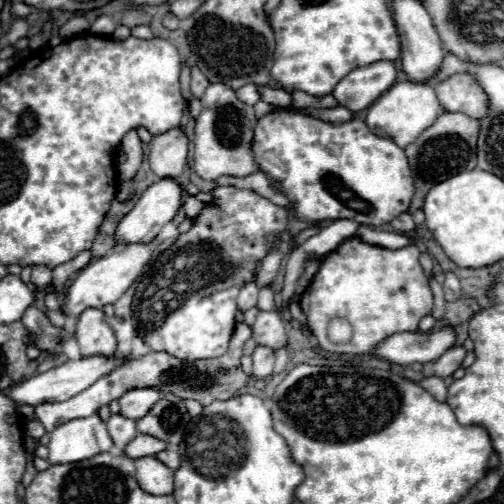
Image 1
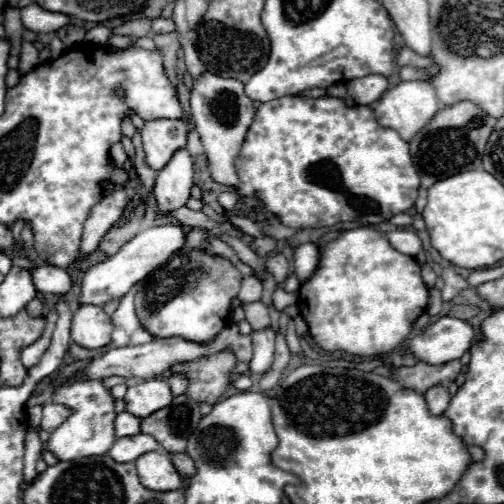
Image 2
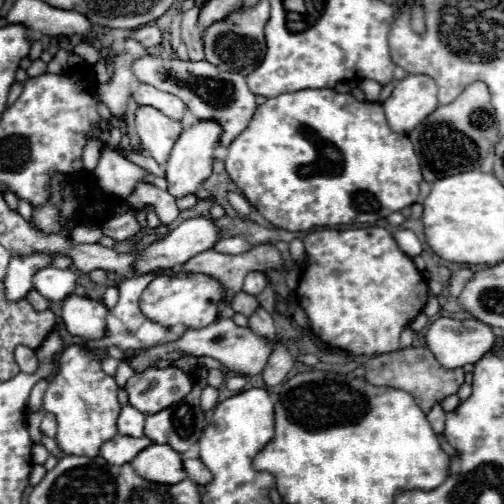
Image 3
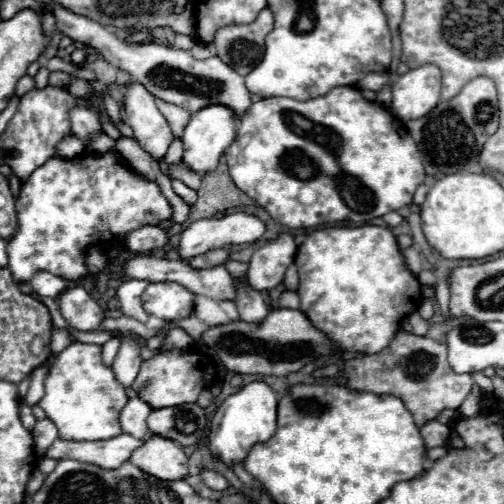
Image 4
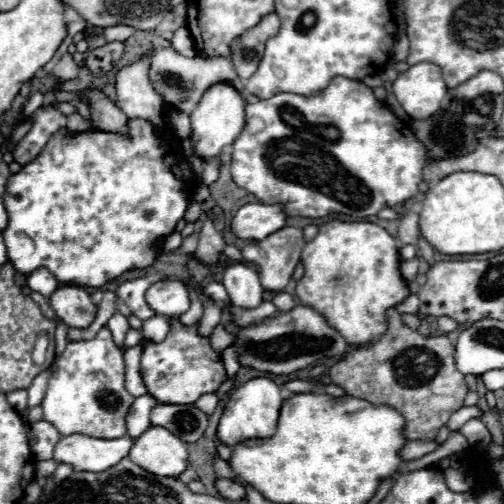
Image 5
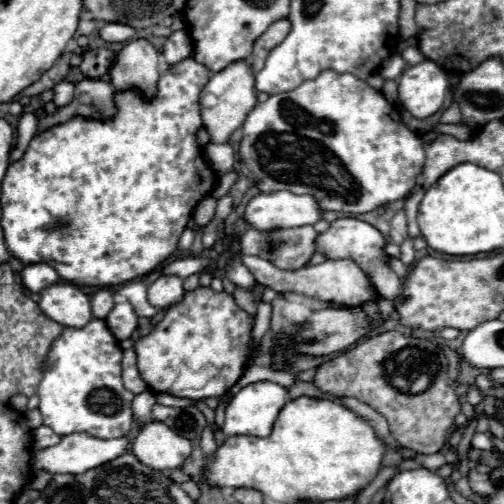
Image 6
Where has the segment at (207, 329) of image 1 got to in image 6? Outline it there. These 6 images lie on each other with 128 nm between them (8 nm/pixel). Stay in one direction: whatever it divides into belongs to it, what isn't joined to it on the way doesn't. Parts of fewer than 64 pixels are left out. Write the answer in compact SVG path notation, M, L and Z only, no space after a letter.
M160 276L148 286L148 302L156 308L170 308L180 302L184 296L182 278L178 276Z

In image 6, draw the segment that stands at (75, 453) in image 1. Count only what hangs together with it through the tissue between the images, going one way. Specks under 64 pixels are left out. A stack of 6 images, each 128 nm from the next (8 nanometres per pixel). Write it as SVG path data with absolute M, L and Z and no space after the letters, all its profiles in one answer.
M92 318L84 328L64 328L42 364L38 410L42 412L44 424L60 436L74 432L104 440L126 436L134 422L134 394L122 384L120 362L122 348L104 320Z

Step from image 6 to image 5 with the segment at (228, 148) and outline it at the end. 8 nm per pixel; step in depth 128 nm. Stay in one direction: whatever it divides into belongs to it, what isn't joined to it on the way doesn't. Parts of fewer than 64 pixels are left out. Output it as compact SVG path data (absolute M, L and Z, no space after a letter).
M210 158L210 160L202 160L202 164L204 164L202 180L204 180L206 186L210 186L210 184L214 184L214 182L218 180L218 176L220 176L220 162L218 162L218 158Z

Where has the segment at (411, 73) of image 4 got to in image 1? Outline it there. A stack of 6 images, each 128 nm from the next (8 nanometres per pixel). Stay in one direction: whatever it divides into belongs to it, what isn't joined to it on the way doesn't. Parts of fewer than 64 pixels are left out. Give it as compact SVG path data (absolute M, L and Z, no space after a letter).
M406 80L388 88L388 92L384 92L384 96L380 96L368 108L366 124L374 132L378 132L378 136L392 136L402 148L406 148L408 144L412 144L412 140L416 140L416 136L420 136L420 132L424 132L424 128L434 124L440 112L442 112L442 106L430 84L416 84Z

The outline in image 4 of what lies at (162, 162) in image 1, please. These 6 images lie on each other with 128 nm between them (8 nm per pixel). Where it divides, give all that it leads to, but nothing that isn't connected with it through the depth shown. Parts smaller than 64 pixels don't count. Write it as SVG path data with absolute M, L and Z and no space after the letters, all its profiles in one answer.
M132 80L124 94L126 124L134 130L134 138L156 160L164 158L174 136L166 118L156 106L156 98L138 82Z

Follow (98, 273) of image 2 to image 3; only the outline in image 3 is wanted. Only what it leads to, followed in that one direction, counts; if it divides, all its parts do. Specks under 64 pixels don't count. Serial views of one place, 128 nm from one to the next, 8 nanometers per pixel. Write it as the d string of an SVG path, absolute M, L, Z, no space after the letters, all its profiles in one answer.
M190 218L190 220L182 222L176 230L166 234L160 242L154 242L148 248L140 250L140 260L136 262L136 272L148 274L148 272L156 272L156 270L162 270L162 268L178 268L178 264L186 264L192 256L214 248L218 244L220 236L222 236L222 230L214 224L214 220L210 220L210 218Z

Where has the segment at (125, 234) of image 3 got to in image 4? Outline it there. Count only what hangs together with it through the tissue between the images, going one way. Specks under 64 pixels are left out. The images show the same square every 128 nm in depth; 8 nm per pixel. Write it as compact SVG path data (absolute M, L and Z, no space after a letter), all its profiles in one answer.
M160 226L140 228L126 236L126 246L130 248L132 254L150 254L158 248L164 248L166 244L168 244L168 234Z

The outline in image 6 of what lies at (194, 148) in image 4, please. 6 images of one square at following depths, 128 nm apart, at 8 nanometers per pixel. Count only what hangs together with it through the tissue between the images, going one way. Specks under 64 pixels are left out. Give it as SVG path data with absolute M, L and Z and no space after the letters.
M236 60L224 70L212 74L210 82L200 92L200 112L204 120L204 128L210 132L212 142L226 142L230 134L242 126L248 112L256 106L256 86L254 86L254 70L246 60Z

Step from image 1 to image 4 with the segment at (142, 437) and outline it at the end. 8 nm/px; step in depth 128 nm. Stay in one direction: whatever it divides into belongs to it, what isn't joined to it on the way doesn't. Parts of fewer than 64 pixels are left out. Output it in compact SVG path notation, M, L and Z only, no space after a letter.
M120 434L116 438L108 438L100 442L76 442L76 440L58 438L52 444L52 448L46 452L46 456L54 460L72 458L78 462L86 462L86 464L94 464L98 468L110 470L126 462L140 444L144 442L128 434Z

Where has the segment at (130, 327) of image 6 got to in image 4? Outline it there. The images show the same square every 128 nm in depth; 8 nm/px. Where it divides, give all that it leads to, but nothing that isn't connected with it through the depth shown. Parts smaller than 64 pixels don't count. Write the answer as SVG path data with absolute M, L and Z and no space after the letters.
M112 338L112 340L108 340L104 346L102 346L102 360L104 360L104 364L112 364L114 362L114 358L116 358L116 354L118 354L118 350L120 350L120 338Z

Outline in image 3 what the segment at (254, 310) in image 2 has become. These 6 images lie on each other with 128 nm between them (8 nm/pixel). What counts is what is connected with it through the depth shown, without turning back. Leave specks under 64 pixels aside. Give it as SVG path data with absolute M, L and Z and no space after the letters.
M246 292L234 294L234 298L232 298L228 304L230 304L230 308L232 308L234 312L240 312L240 314L244 314L244 316L250 316L250 314L252 314L252 308L258 306L256 298L250 296L250 294L246 294Z

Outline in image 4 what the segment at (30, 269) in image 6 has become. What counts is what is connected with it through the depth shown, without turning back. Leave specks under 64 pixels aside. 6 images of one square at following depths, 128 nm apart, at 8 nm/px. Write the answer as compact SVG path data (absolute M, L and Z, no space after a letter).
M36 272L32 276L30 284L32 284L34 294L38 294L42 298L50 298L50 300L56 300L66 288L66 282L60 276L54 276L50 272Z

